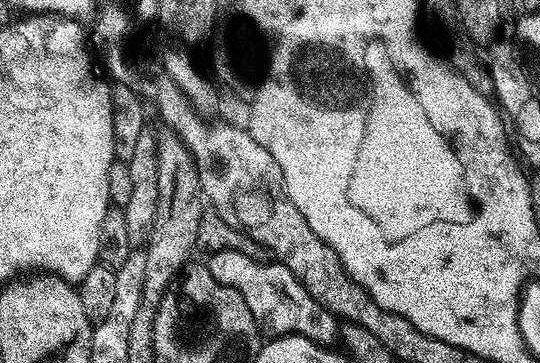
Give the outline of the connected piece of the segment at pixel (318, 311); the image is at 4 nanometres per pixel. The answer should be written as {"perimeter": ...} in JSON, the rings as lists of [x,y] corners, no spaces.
{"perimeter":[[[218,251],[208,253],[206,264],[210,275],[218,279],[226,287],[234,287],[242,299],[246,299],[246,307],[250,307],[250,315],[254,315],[256,324],[265,334],[272,337],[305,337],[316,345],[331,346],[338,337],[338,318],[326,311],[286,266],[272,261],[255,261],[242,251]]]}

